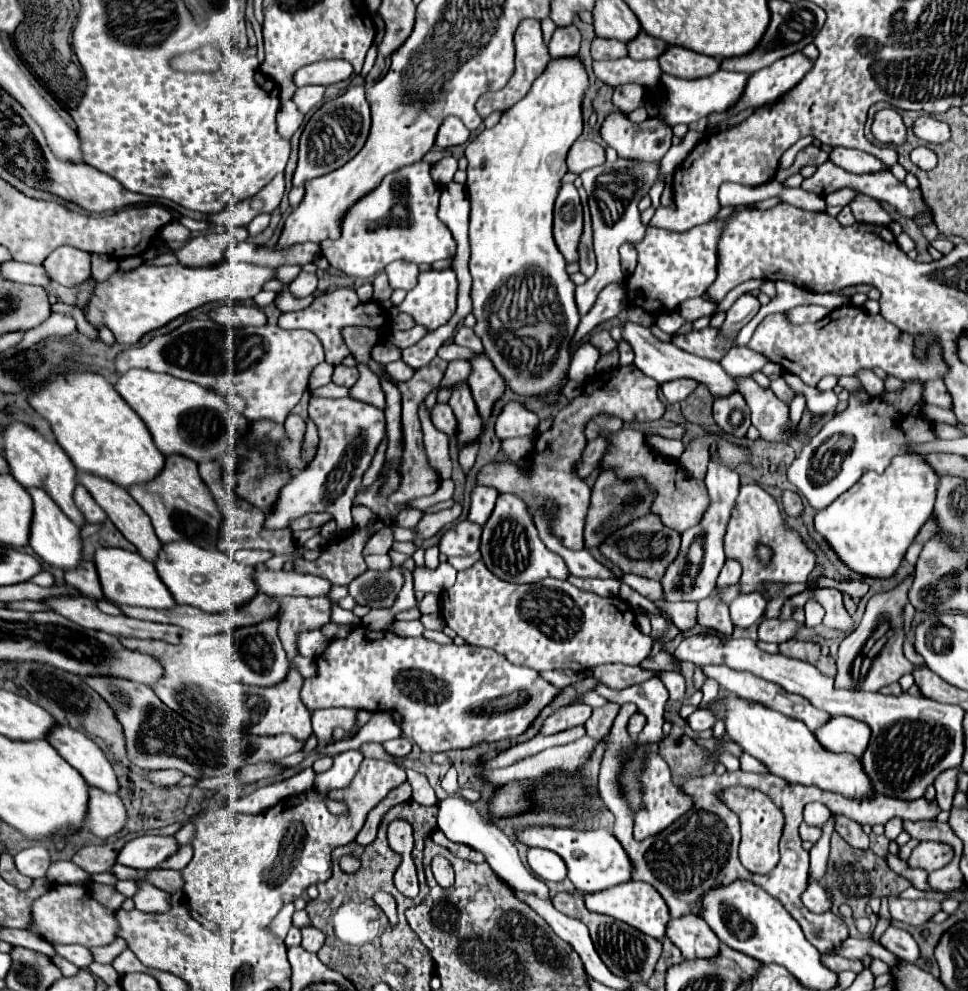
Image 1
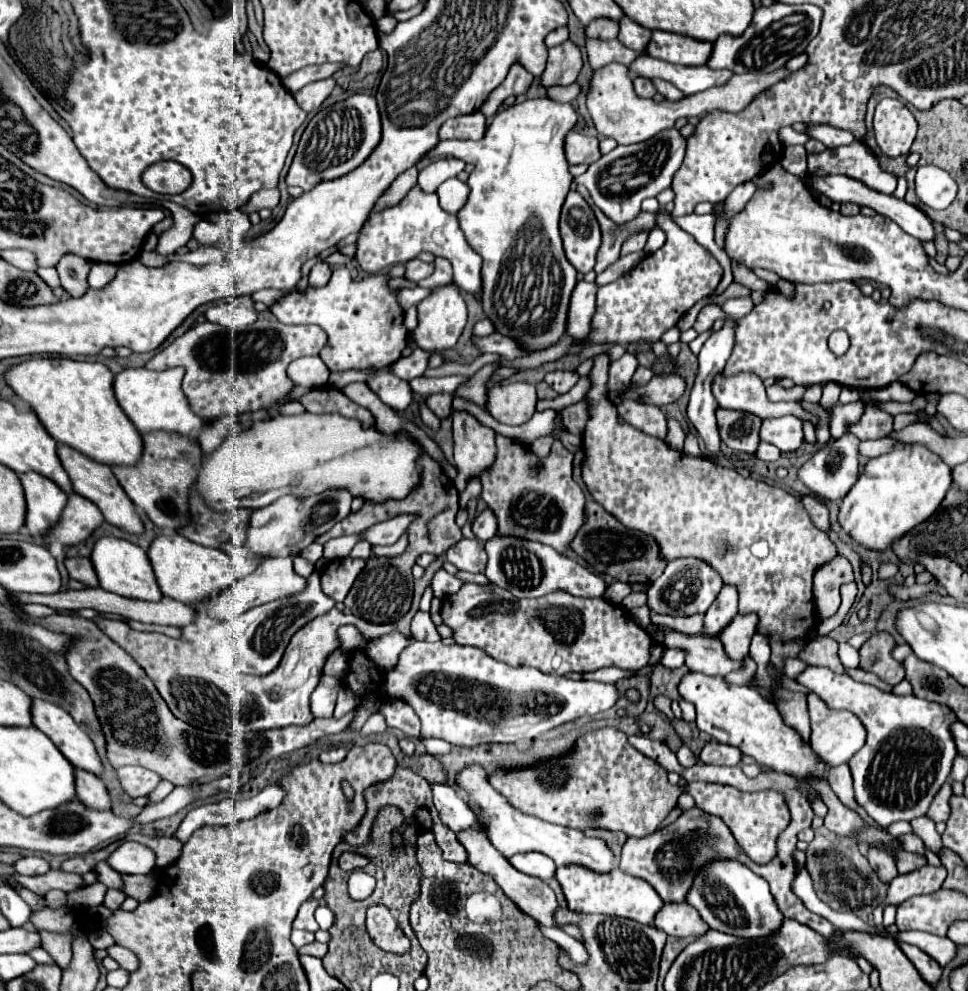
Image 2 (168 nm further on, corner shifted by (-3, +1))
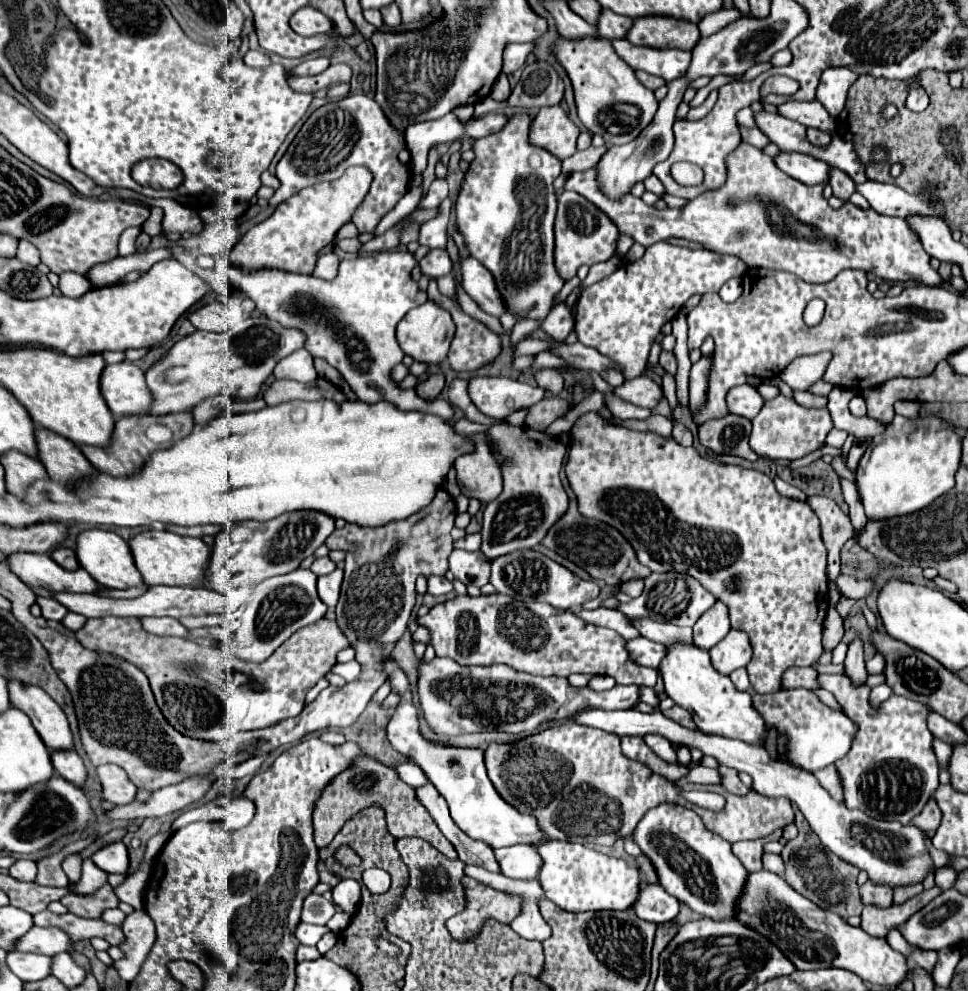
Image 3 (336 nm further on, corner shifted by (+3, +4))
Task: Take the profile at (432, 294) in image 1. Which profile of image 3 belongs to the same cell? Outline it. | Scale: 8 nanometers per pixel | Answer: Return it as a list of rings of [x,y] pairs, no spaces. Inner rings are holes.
[[[427,299],[423,305],[411,309],[397,325],[397,341],[403,347],[403,351],[407,355],[411,355],[415,361],[423,361],[429,365],[439,363],[447,357],[453,337],[455,337],[455,323],[453,323],[451,313],[431,299]]]

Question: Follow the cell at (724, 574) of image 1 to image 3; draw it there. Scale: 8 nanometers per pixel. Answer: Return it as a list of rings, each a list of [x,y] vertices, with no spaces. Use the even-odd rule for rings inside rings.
[[[715,601],[715,605],[711,609],[707,609],[693,625],[695,645],[703,647],[703,649],[711,649],[729,633],[729,629],[731,629],[729,609],[723,601]]]

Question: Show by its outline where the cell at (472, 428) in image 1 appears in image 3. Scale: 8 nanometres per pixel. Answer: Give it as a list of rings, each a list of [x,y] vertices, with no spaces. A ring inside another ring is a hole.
[[[485,433],[467,435],[467,439],[473,441],[473,451],[455,459],[457,485],[465,497],[475,497],[481,503],[493,501],[503,489],[499,463],[487,445]]]

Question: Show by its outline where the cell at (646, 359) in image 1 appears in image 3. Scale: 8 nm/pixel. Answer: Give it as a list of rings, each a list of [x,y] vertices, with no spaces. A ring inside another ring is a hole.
[[[749,383],[737,385],[727,393],[727,407],[729,407],[729,413],[753,419],[763,407],[763,397]]]

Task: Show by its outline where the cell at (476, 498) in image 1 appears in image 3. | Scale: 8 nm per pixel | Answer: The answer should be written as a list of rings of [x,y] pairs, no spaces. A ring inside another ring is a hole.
[[[467,533],[461,541],[455,541],[455,547],[467,549],[467,551],[477,551],[481,547],[481,533]]]

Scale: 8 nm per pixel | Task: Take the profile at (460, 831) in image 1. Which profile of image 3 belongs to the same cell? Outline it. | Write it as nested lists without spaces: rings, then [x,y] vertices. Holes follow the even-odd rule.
[[[413,761],[397,763],[397,765],[395,765],[395,771],[399,771],[399,777],[401,777],[407,785],[411,785],[411,787],[415,787],[415,789],[419,789],[419,787],[423,787],[423,785],[429,783],[429,779],[427,779],[427,775],[423,773],[423,769],[421,769],[419,765],[415,765]]]

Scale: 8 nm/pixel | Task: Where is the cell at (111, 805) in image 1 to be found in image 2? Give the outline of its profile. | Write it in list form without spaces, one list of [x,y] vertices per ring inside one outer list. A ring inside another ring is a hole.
[[[77,768],[75,770],[75,788],[77,788],[77,798],[85,806],[97,808],[97,810],[109,810],[111,808],[111,798],[109,798],[105,784],[101,782],[101,778],[93,776],[91,772],[81,772]]]

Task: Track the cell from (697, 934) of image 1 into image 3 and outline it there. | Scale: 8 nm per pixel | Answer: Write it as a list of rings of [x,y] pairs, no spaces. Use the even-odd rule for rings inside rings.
[[[643,885],[639,891],[639,897],[633,905],[633,911],[639,919],[651,921],[651,923],[667,923],[673,921],[679,913],[679,901],[671,897],[661,885]]]

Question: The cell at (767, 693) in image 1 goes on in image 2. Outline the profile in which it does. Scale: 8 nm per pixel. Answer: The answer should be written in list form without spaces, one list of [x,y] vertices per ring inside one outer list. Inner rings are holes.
[[[655,626],[651,634],[663,632],[663,646],[665,648],[679,648],[685,650],[685,664],[689,670],[727,676],[731,670],[739,670],[743,664],[729,660],[721,640],[705,638],[705,636],[689,636],[675,630],[663,630],[663,626]]]

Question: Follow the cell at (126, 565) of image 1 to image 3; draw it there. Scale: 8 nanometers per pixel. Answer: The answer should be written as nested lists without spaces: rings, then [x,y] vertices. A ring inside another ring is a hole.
[[[89,529],[79,533],[77,537],[77,559],[81,567],[103,587],[113,587],[113,589],[131,589],[131,587],[143,587],[143,577],[139,575],[131,549],[125,539],[121,539],[113,531],[105,529]]]

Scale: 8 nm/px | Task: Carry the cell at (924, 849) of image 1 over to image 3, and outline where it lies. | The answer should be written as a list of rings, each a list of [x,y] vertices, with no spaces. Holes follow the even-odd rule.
[[[933,887],[933,889],[925,889],[923,893],[919,893],[917,897],[907,899],[905,903],[897,905],[889,905],[889,907],[879,907],[879,905],[867,905],[863,909],[863,921],[861,921],[861,929],[871,933],[873,937],[885,937],[889,929],[897,927],[899,923],[907,921],[907,917],[911,917],[911,913],[919,911],[923,905],[927,905],[931,899],[935,899],[935,895],[941,893],[941,887]]]

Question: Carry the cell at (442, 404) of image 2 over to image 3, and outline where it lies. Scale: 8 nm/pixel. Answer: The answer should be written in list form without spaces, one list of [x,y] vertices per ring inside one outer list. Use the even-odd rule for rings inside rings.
[[[437,373],[437,375],[431,375],[427,381],[423,381],[421,385],[417,385],[415,391],[421,399],[433,401],[439,395],[439,391],[443,389],[443,383],[445,383],[445,377],[441,373]]]

